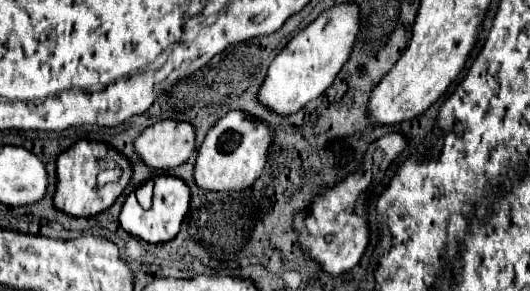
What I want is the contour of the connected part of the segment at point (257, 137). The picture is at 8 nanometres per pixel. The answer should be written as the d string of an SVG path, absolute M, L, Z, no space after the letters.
M239 110L227 112L209 128L201 146L197 148L197 160L193 168L195 184L203 190L215 192L245 190L247 186L251 186L251 182L259 178L263 166L267 164L271 144L273 132L265 124L257 124Z

